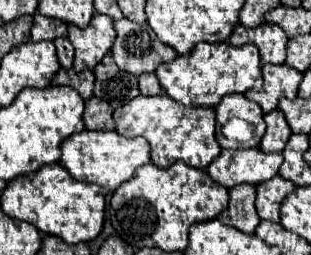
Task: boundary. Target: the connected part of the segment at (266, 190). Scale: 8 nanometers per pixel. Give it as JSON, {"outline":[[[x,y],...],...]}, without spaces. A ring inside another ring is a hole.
{"outline":[[[275,175],[273,179],[257,185],[257,213],[265,221],[279,221],[279,207],[281,201],[295,191],[295,183],[283,179],[281,175]]]}

